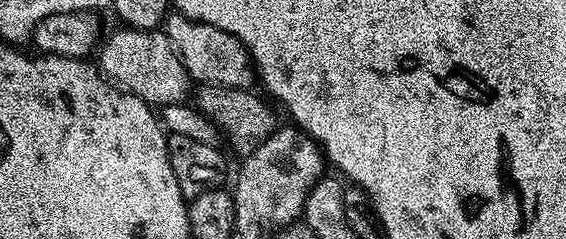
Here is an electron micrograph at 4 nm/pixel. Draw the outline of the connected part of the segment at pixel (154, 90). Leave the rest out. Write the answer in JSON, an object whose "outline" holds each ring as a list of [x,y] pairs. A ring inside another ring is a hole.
{"outline":[[[120,27],[117,33],[112,33],[109,37],[107,34],[103,38],[98,49],[99,53],[98,68],[100,72],[125,93],[132,93],[153,107],[184,103],[189,100],[190,78],[188,72],[186,67],[182,67],[178,55],[170,47],[163,31]]]}

